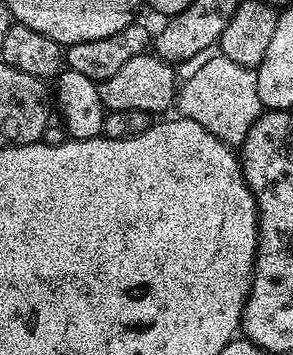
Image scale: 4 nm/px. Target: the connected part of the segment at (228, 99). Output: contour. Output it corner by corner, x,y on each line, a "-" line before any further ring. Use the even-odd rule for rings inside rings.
219,55
209,60
192,79
181,82
176,94
177,112
192,119
192,123
200,123
204,131
216,135
216,139
226,145
241,146
252,123
256,123
264,111
259,92
256,91
256,81
255,70
240,63
232,63
232,59

